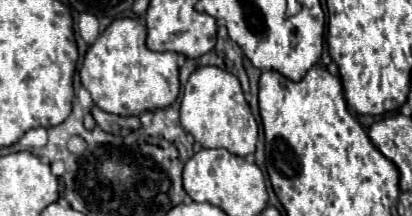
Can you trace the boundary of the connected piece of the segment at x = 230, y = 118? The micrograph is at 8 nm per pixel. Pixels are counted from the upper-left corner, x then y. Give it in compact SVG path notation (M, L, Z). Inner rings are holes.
M200 67L190 75L182 95L180 123L202 147L224 147L240 157L252 155L256 149L256 119L252 117L250 105L244 99L240 81L224 69Z

